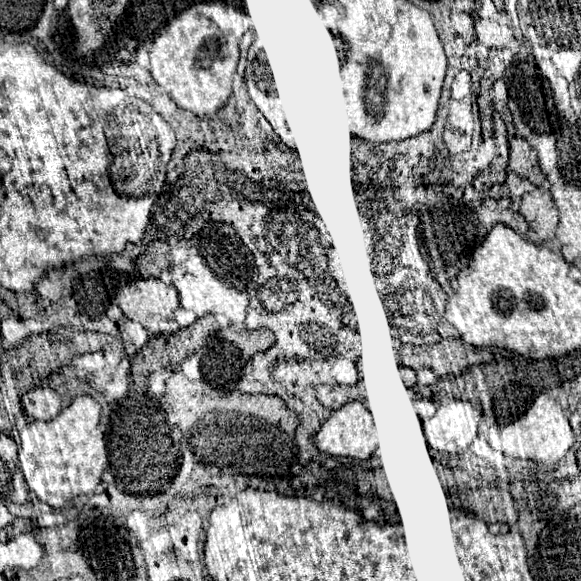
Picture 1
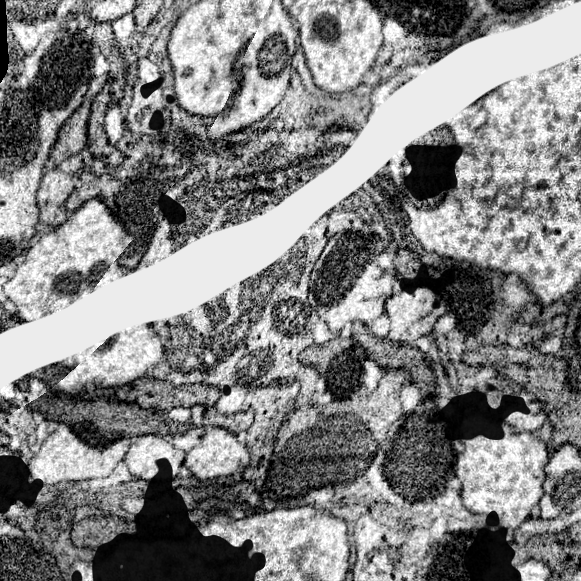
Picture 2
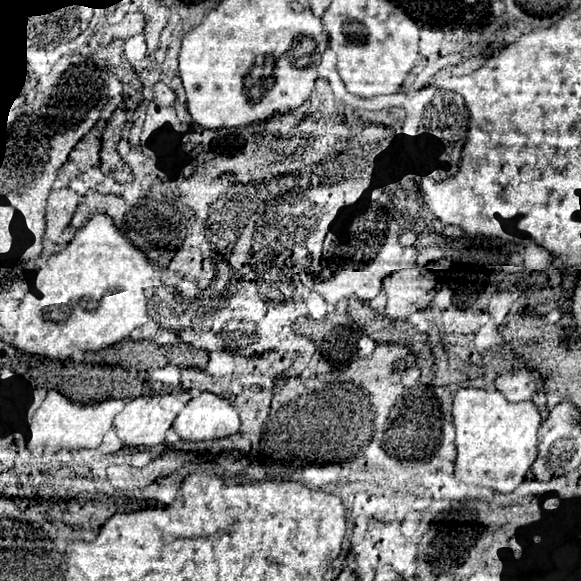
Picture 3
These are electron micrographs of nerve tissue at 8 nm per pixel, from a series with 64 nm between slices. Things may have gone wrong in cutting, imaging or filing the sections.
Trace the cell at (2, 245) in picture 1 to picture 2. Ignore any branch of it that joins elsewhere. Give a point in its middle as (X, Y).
(545, 176)

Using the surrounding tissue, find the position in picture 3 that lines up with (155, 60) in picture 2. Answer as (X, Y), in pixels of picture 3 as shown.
(163, 80)

